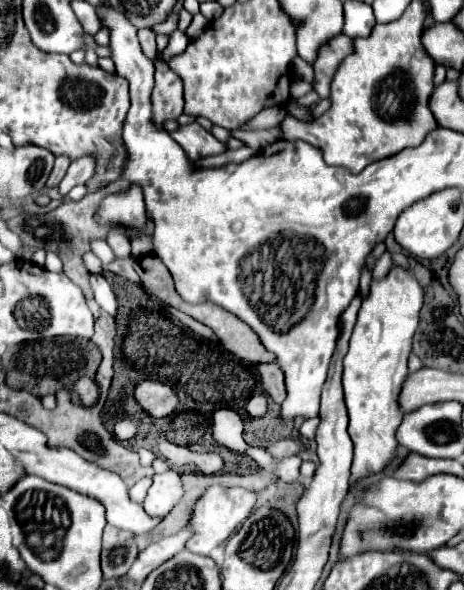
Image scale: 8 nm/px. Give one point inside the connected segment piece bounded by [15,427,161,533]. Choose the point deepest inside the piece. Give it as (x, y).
(61, 465)

